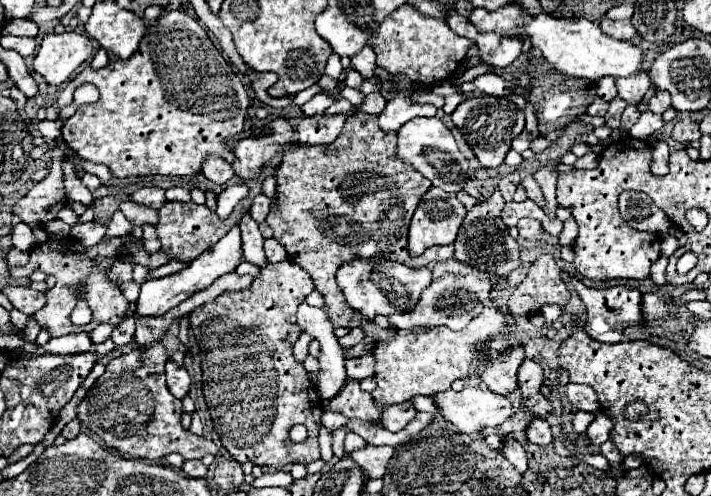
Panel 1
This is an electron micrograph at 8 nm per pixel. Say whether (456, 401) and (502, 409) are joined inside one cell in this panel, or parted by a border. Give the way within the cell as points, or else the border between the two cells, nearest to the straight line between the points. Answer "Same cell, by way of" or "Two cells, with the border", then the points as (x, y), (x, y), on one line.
Same cell, by way of (480, 404)

